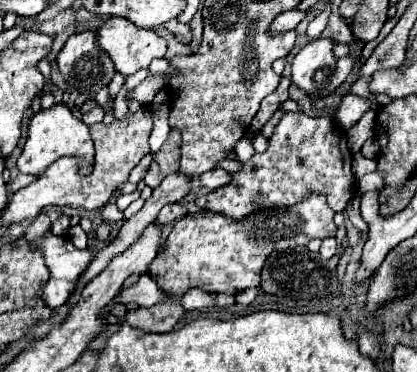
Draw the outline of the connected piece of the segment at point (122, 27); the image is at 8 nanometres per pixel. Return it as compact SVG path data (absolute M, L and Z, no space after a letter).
M111 17L107 23L103 23L99 27L97 45L109 53L109 57L115 63L115 69L125 77L133 75L135 71L139 71L143 67L149 67L149 63L153 59L165 57L165 51L167 51L165 39L159 33L155 33L153 29L139 29L129 19L123 19L123 17Z

